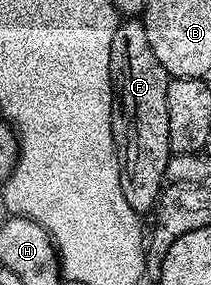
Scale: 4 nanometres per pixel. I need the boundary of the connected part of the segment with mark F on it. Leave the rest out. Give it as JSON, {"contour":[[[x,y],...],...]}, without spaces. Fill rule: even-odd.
{"contour":[[[123,19],[116,34],[112,34],[110,51],[110,86],[114,93],[112,134],[118,153],[122,193],[128,206],[139,214],[155,211],[172,155],[168,142],[168,86],[171,79],[148,43],[148,30],[141,19]]]}

